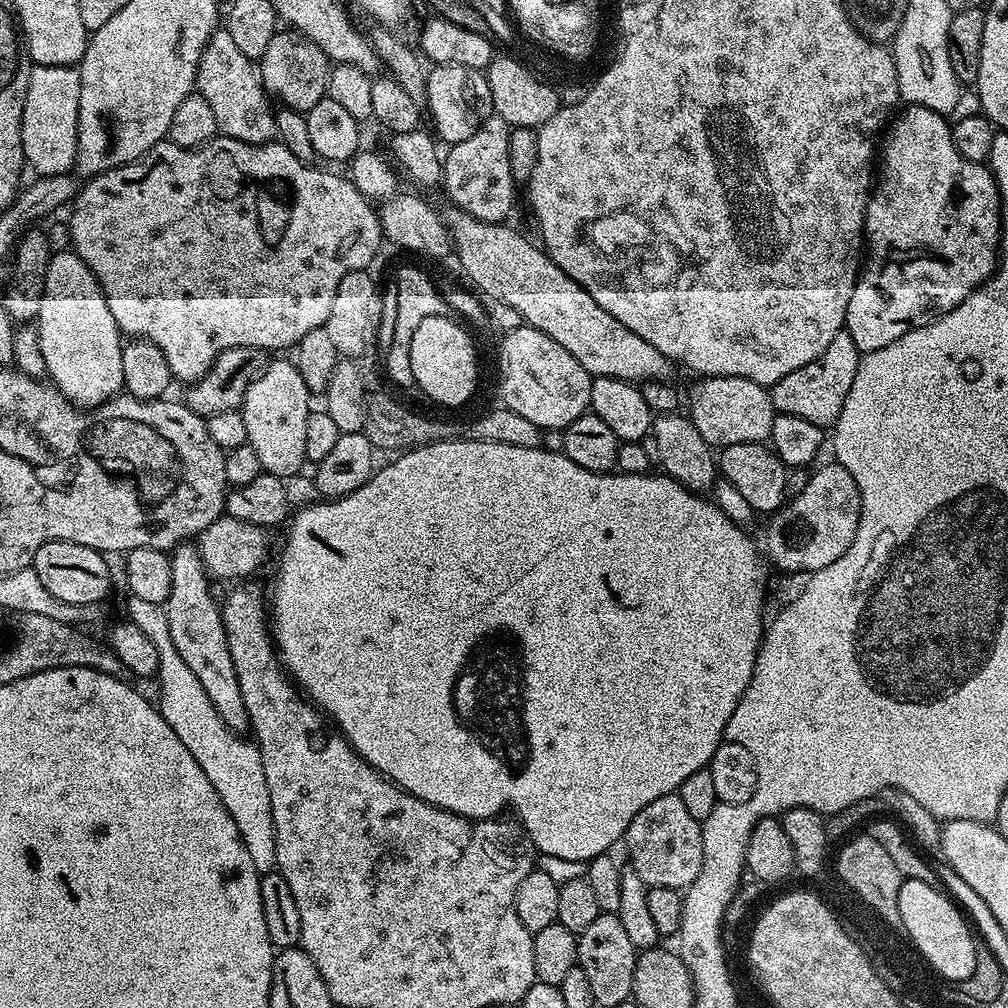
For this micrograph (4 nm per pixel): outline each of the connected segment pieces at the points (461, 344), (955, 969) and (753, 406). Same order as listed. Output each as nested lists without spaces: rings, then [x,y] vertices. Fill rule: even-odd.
[[[451,315],[426,318],[418,325],[410,342],[410,366],[414,369],[415,387],[421,388],[434,403],[445,404],[448,408],[466,403],[476,392],[476,348],[472,345],[472,332],[463,323],[455,324],[452,319]]]
[[[905,879],[898,890],[898,912],[919,952],[920,960],[932,967],[938,976],[955,976],[960,980],[969,979],[970,974],[977,972],[974,958],[977,937],[965,913],[939,887]]]
[[[733,376],[703,377],[696,383],[690,392],[688,417],[713,448],[740,442],[765,443],[771,437],[778,413],[773,406],[772,393],[765,385]]]

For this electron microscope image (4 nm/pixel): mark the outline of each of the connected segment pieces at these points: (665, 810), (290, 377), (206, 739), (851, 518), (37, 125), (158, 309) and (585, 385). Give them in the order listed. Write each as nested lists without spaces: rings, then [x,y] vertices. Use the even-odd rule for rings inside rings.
[[[679,794],[654,798],[650,806],[642,806],[642,810],[634,814],[634,822],[630,822],[628,831],[624,833],[623,843],[628,844],[627,863],[649,888],[666,886],[686,890],[694,882],[694,878],[698,878],[698,870],[702,870],[702,824],[687,812]]]
[[[273,359],[246,390],[242,411],[250,446],[258,454],[264,471],[281,478],[295,477],[306,454],[306,418],[310,393],[302,374],[291,359]]]
[[[140,618],[135,623],[138,630],[154,642],[154,650],[158,650],[156,676],[160,680],[158,707],[162,718],[166,718],[170,730],[178,734],[182,746],[190,750],[194,762],[202,766],[206,778],[210,778],[210,786],[218,790],[218,798],[222,798],[222,806],[226,806],[230,818],[234,818],[234,826],[238,826],[238,834],[242,834],[242,842],[246,842],[246,850],[256,869],[261,874],[273,871],[276,868],[274,814],[270,810],[270,790],[266,790],[266,770],[262,766],[259,748],[251,739],[230,730],[230,726],[226,726],[226,722],[218,716],[218,710],[214,710],[206,690],[202,690],[202,682],[198,682],[190,666],[186,666],[178,650],[174,650],[168,619]]]
[[[829,462],[825,468],[817,467],[802,494],[791,497],[784,507],[767,517],[764,548],[768,556],[784,572],[811,574],[838,562],[854,534],[858,534],[860,521],[860,487],[854,482],[850,470]]]
[[[38,64],[30,70],[26,106],[22,106],[22,150],[27,167],[37,177],[71,173],[78,146],[80,69],[76,66]]]
[[[217,135],[199,148],[183,148],[165,138],[144,156],[129,164],[99,172],[79,189],[70,208],[72,221],[68,224],[68,232],[72,235],[71,251],[93,272],[121,333],[128,338],[154,342],[154,346],[162,350],[166,362],[170,362],[170,370],[177,381],[201,380],[218,354],[231,348],[291,349],[302,337],[310,334],[310,330],[327,325],[330,310],[334,307],[334,294],[338,294],[338,282],[342,282],[346,274],[367,269],[382,245],[380,213],[373,201],[364,197],[347,175],[339,176],[336,173],[339,171],[323,172],[314,167],[311,163],[299,161],[279,142],[247,144],[229,136]]]
[[[521,326],[518,330],[503,333],[504,345],[500,348],[500,392],[504,395],[503,407],[514,410],[534,422],[541,430],[565,429],[570,422],[585,415],[590,408],[590,386],[594,377],[580,365],[578,358],[542,330]]]

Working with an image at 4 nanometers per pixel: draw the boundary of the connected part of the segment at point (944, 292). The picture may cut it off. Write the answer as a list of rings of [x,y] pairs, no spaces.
[[[909,104],[903,110],[905,112],[900,117],[897,115],[887,125],[882,136],[882,147],[878,152],[878,186],[873,187],[869,195],[868,209],[864,215],[866,259],[856,278],[854,294],[850,294],[850,306],[846,306],[844,328],[850,334],[850,338],[854,338],[854,346],[858,346],[861,354],[882,350],[882,346],[890,346],[890,342],[902,338],[902,334],[920,328],[931,320],[937,320],[942,314],[957,308],[972,291],[981,288],[994,275],[1001,250],[1000,187],[996,185],[991,167],[987,163],[970,162],[962,158],[962,154],[958,154],[952,141],[952,125],[945,117],[939,116],[934,110],[926,110],[926,106],[917,104]]]

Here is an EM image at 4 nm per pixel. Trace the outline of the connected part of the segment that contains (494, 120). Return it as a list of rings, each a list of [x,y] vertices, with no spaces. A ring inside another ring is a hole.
[[[491,115],[470,134],[463,142],[451,145],[442,156],[442,181],[444,180],[444,192],[449,196],[451,207],[478,218],[482,222],[491,224],[505,223],[516,204],[516,188],[518,182],[514,179],[510,170],[510,136],[512,128],[498,115]]]

